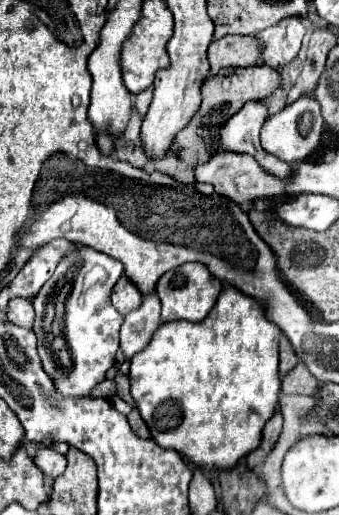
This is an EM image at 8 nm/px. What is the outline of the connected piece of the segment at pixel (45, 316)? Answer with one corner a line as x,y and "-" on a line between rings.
78,246
74,254
68,254
52,274
52,278
42,286
40,294
32,300
36,308
36,320
34,320
34,334
38,336
38,354
42,358
44,370
54,378
56,388
64,396
90,396
90,392
106,380
106,372
116,362
116,350
118,350
118,330
124,322
124,316
116,312
116,308
110,302
110,294
118,278
122,276
124,268
122,262
92,250
88,246

